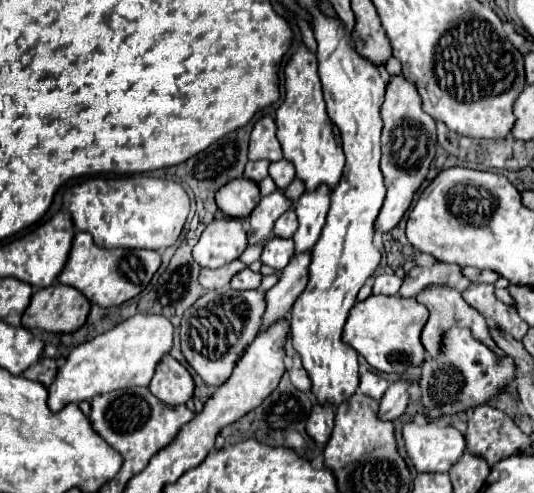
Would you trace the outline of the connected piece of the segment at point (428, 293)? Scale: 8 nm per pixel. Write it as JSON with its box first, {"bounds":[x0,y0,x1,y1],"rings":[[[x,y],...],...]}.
{"bounds":[415,286,505,358],"rings":[[[431,286],[431,288],[423,290],[423,292],[421,292],[419,296],[415,296],[415,298],[417,298],[421,304],[425,304],[427,310],[429,310],[429,320],[427,320],[427,324],[425,324],[425,328],[423,328],[423,346],[427,348],[427,354],[429,354],[431,358],[437,358],[437,356],[439,356],[441,346],[443,346],[443,338],[445,338],[445,332],[447,332],[449,328],[455,328],[455,326],[457,326],[457,328],[469,328],[471,334],[473,334],[481,344],[485,344],[487,348],[491,348],[491,352],[493,352],[495,356],[499,356],[499,358],[505,356],[505,352],[495,344],[495,340],[493,340],[493,336],[491,336],[491,332],[489,332],[487,320],[485,320],[479,312],[475,312],[475,308],[467,306],[459,292],[455,292],[455,290],[451,290],[451,288]]]}

